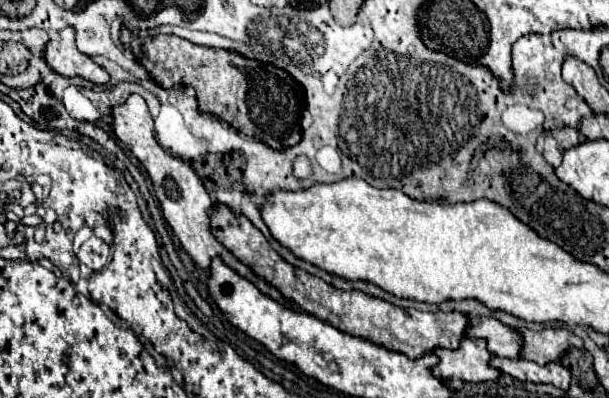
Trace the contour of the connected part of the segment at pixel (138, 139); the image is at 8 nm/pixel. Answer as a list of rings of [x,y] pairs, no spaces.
[[[131,94],[127,98],[125,104],[121,106],[115,106],[111,110],[111,116],[113,116],[113,132],[115,136],[133,152],[133,156],[145,166],[151,182],[153,182],[153,190],[155,190],[155,196],[159,200],[159,206],[161,206],[161,212],[163,212],[163,218],[167,220],[167,224],[171,226],[173,234],[177,236],[177,240],[181,242],[181,246],[185,248],[185,252],[195,260],[197,266],[201,268],[209,268],[211,264],[211,258],[219,256],[229,268],[233,268],[237,274],[241,274],[243,278],[251,280],[261,292],[265,292],[267,296],[287,304],[287,306],[293,306],[291,302],[287,302],[273,286],[269,286],[263,278],[259,278],[249,266],[241,264],[209,230],[209,216],[213,212],[213,200],[209,198],[209,194],[205,192],[201,180],[197,178],[197,174],[193,172],[193,168],[183,162],[181,158],[165,152],[157,140],[155,140],[155,130],[153,130],[153,118],[149,114],[149,108],[145,104],[145,100],[139,96],[139,94]]]

